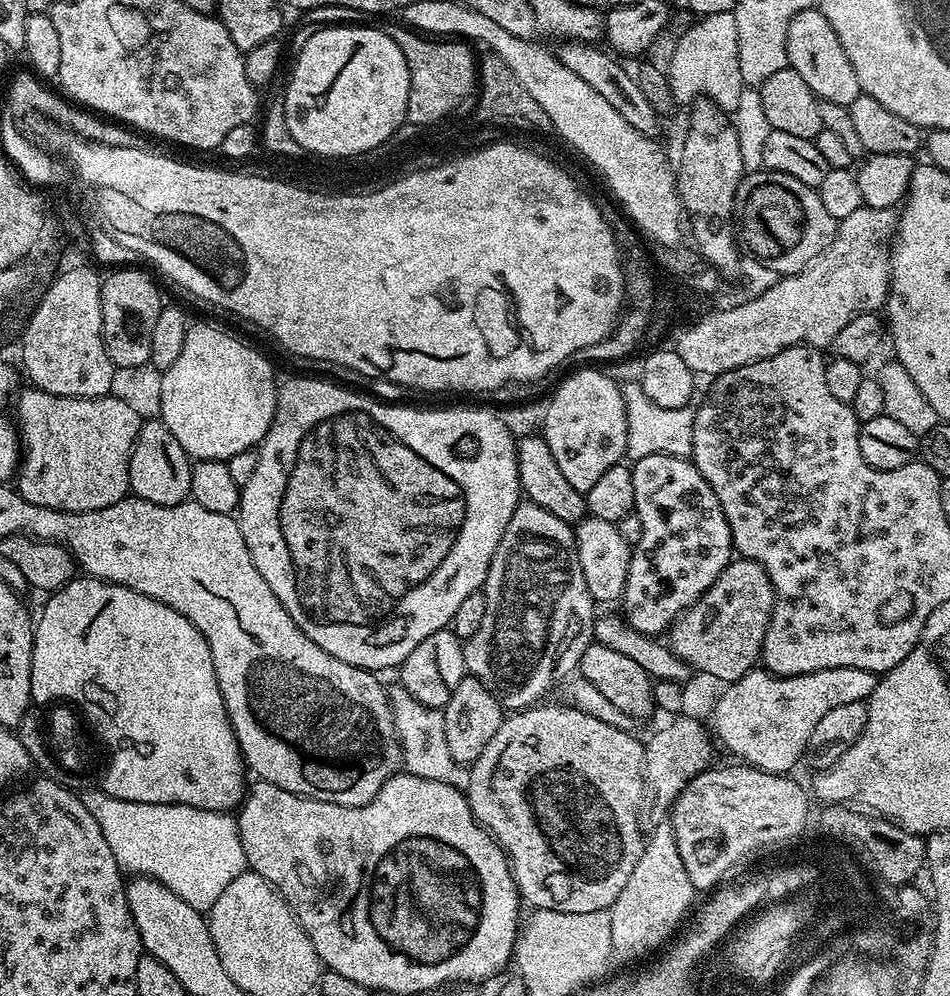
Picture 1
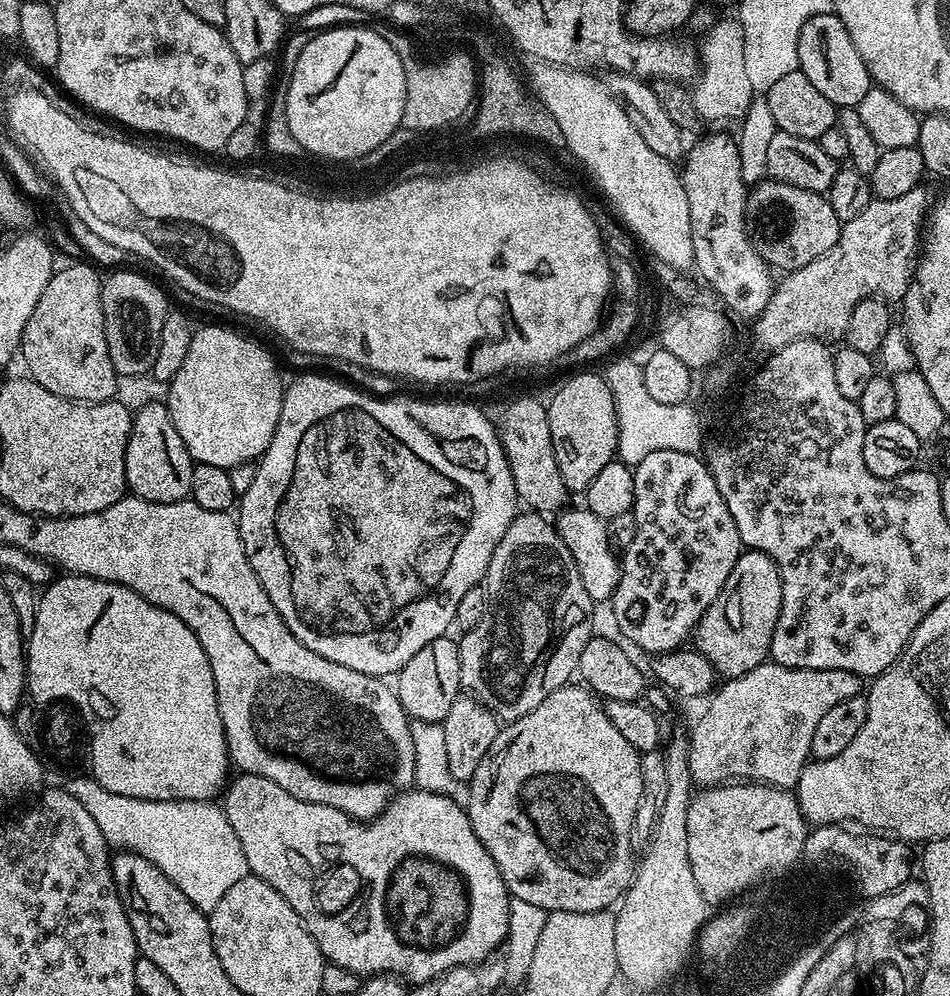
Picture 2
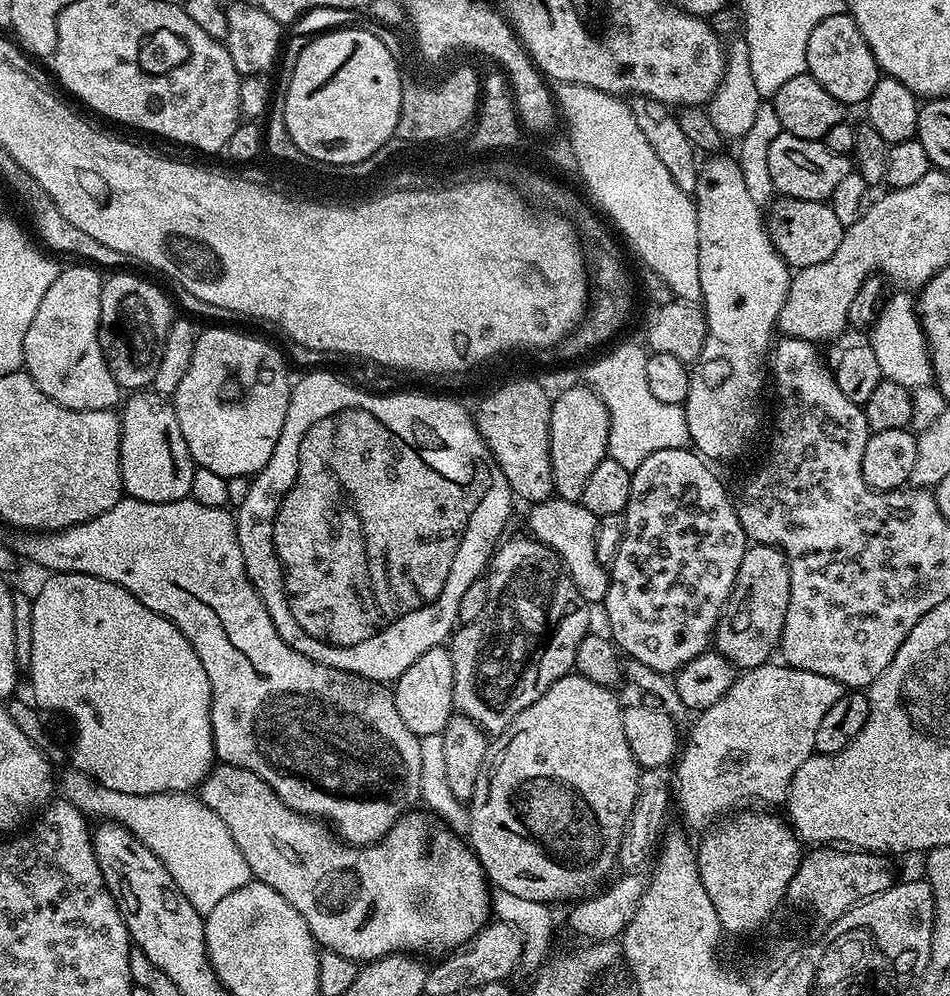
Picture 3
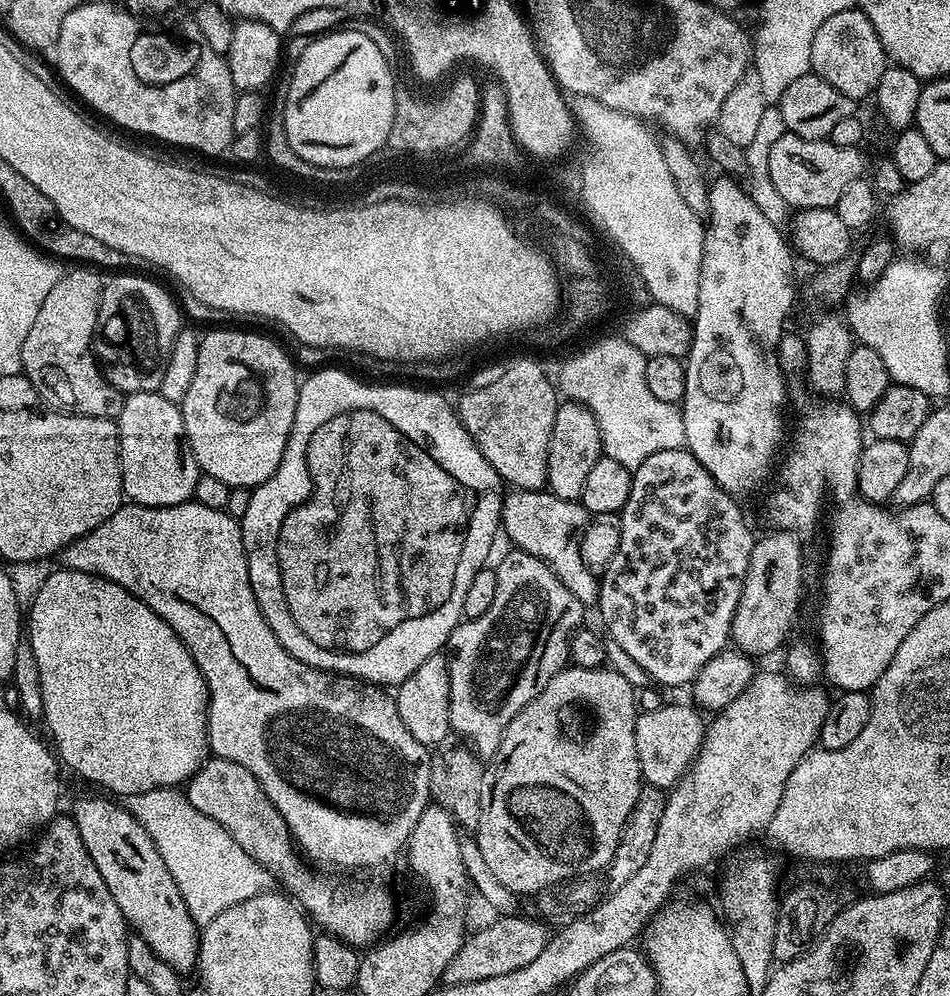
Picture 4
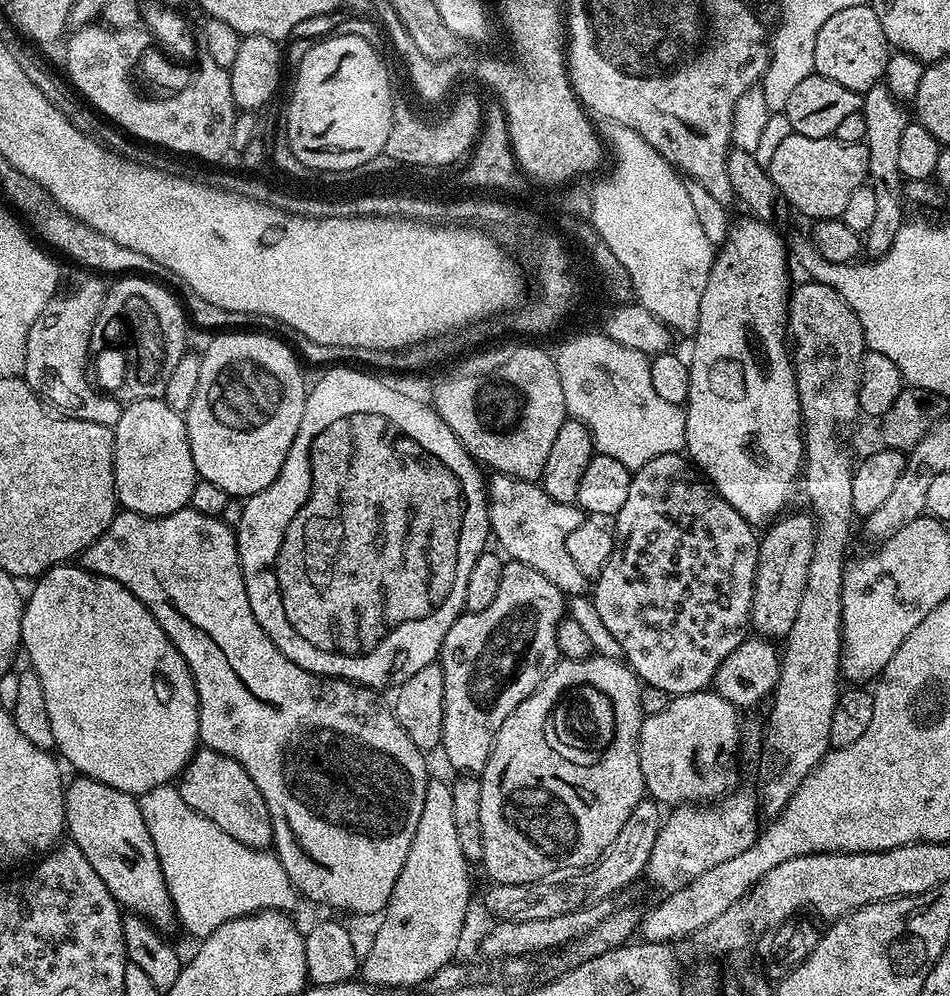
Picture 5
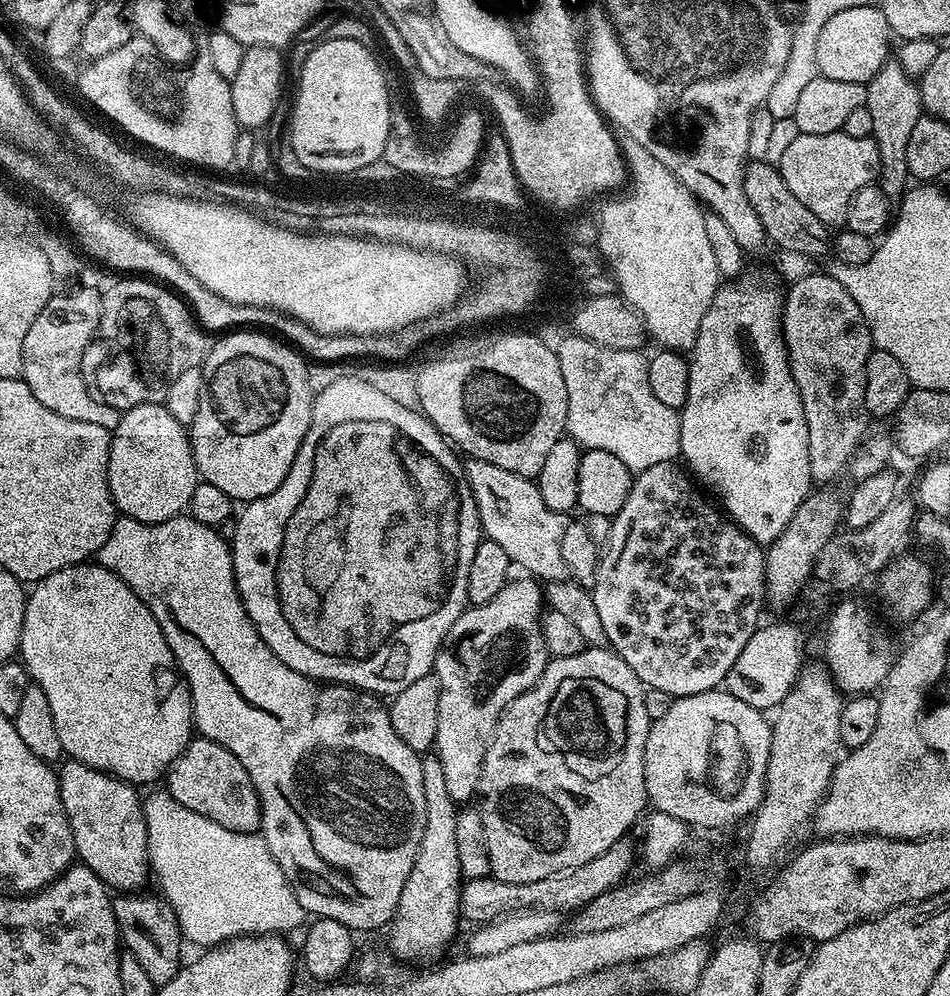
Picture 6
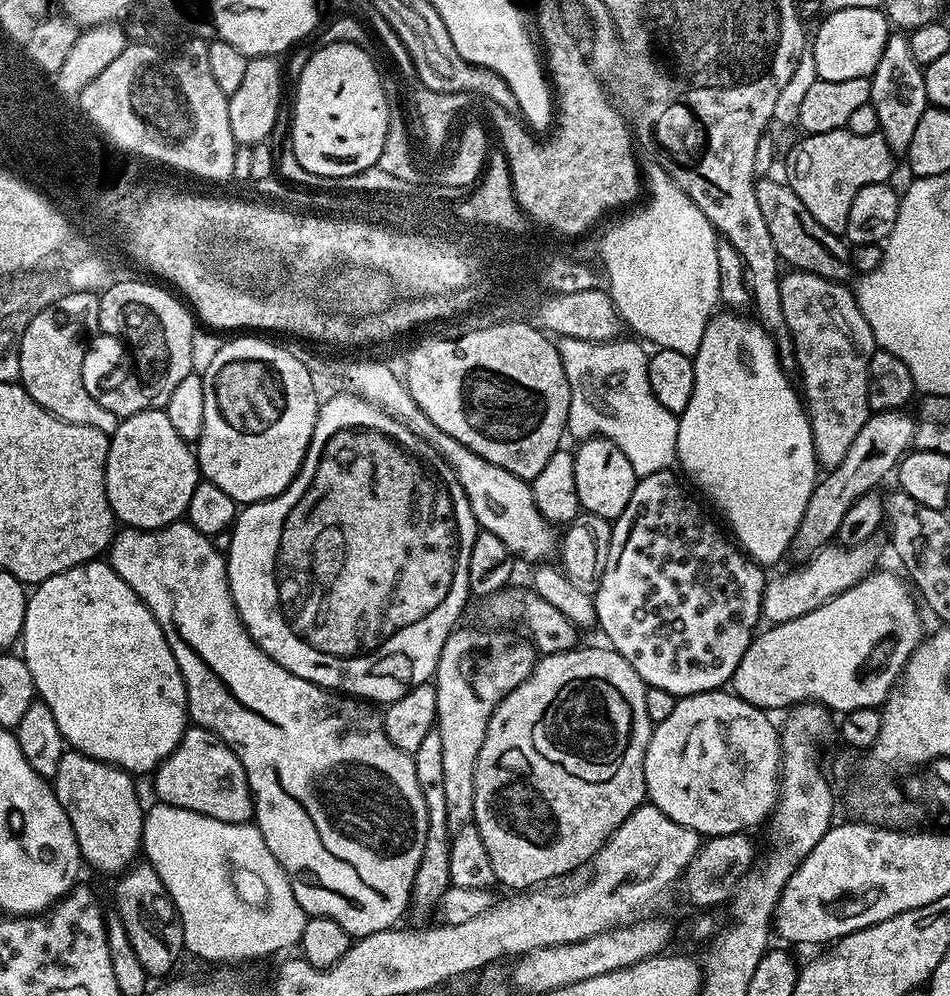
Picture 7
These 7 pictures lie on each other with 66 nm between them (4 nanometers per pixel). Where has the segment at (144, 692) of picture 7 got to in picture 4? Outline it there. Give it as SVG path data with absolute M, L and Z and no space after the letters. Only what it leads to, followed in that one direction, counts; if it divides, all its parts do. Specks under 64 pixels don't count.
M61 567L60 572L52 572L40 584L36 597L32 600L32 609L26 612L26 639L34 650L38 661L38 678L42 678L43 723L48 723L51 743L62 761L63 767L77 772L84 780L97 784L97 789L116 798L137 796L139 792L155 788L174 788L191 780L209 755L208 746L208 687L204 676L198 670L190 650L178 638L178 634L166 621L158 618L150 606L146 606L134 594L122 586L110 582L101 576L75 572L72 568Z

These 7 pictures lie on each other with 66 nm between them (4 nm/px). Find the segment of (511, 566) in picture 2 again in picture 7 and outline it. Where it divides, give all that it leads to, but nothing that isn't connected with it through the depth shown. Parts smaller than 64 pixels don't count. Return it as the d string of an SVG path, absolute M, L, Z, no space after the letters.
M457 627L446 638L446 646L442 646L442 654L438 658L438 666L434 683L436 685L436 724L434 730L442 738L442 778L446 794L446 822L449 833L462 830L473 823L474 814L474 770L478 762L478 750L482 750L482 742L486 738L486 730L494 710L506 698L510 690L514 690L532 672L537 662L538 653L531 643L512 644L508 648L508 640L496 632L483 632L480 628Z

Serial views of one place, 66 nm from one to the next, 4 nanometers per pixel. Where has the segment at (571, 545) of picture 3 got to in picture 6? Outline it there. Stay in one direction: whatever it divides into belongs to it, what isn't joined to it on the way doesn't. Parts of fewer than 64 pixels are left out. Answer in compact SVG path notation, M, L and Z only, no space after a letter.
M474 459L464 464L464 473L474 494L483 535L498 542L513 565L517 569L525 568L529 577L540 582L568 580L566 558L562 558L562 534L566 534L569 517L550 510L546 502L542 502L535 479L510 474L510 470L502 470L502 466Z

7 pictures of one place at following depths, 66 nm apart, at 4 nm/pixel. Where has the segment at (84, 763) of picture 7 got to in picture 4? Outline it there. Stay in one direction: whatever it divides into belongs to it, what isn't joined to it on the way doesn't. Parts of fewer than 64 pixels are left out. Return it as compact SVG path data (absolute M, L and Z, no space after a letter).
M96 794L100 796L86 796L76 804L76 812L74 811L74 819L78 826L78 832L82 834L82 842L86 845L86 854L90 854L94 866L98 866L98 874L102 874L102 878L106 882L106 886L110 890L110 894L114 894L114 902L118 902L118 910L122 910L124 915L124 923L135 935L138 935L148 943L150 948L164 962L170 965L174 971L187 974L191 973L196 967L196 953L198 951L198 926L194 922L194 918L190 918L190 910L186 910L186 902L182 899L182 892L178 890L178 882L174 882L174 878L170 878L170 870L166 870L166 862L162 862L162 854L158 854L158 846L154 846L154 842L150 838L150 834L146 834L146 830L142 826L142 822L138 822L138 818L134 818L134 814L130 814L130 810L119 799L109 798L104 794Z

